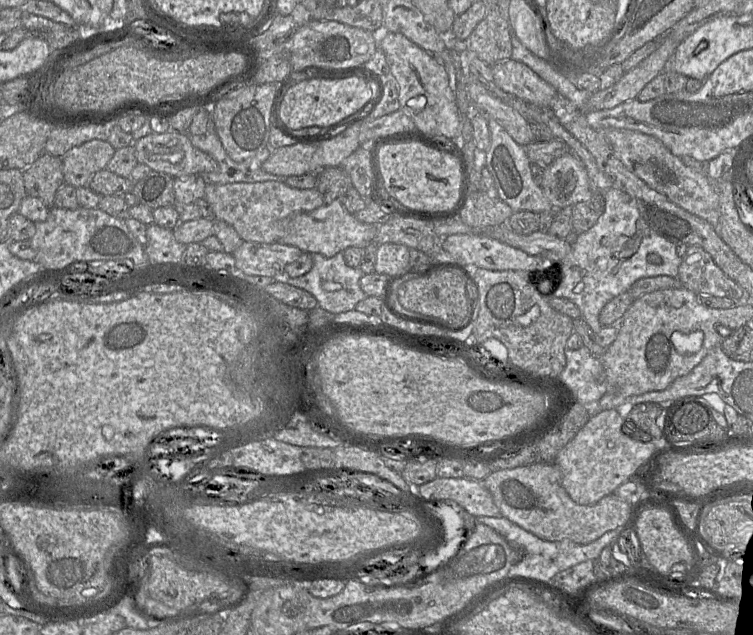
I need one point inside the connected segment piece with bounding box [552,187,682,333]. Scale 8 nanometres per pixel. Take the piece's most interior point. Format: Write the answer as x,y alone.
605,261

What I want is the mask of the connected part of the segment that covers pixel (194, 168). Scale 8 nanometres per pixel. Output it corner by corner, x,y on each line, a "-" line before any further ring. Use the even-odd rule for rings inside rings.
171,130
164,133
151,132
148,135
133,142
134,154
139,164
145,164
151,170
166,173
172,177
188,176
202,172
212,172
217,170
217,162
205,152
196,148
190,141
186,133
179,133

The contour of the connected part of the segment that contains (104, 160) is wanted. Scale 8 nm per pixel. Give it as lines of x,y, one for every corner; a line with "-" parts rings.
92,139
72,147
62,157
64,183
87,186
92,176
107,167
115,149
107,140

